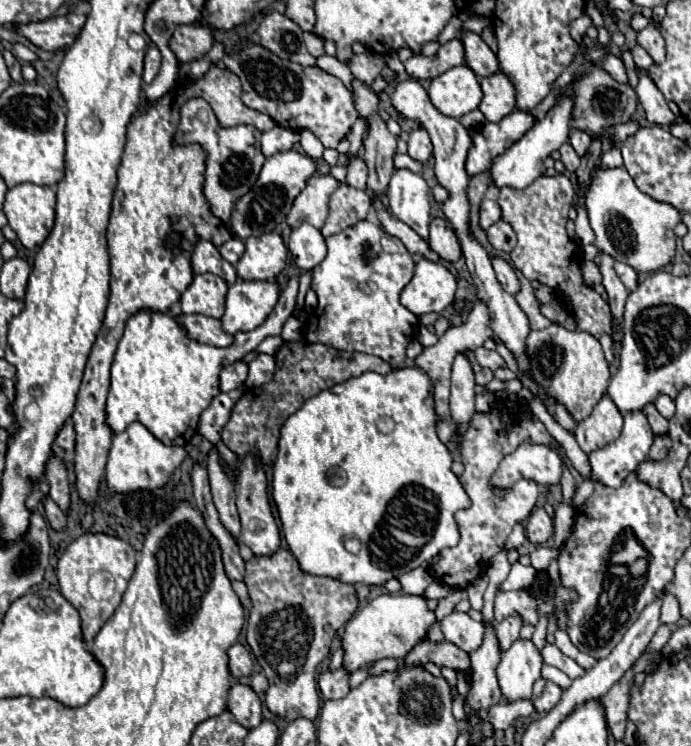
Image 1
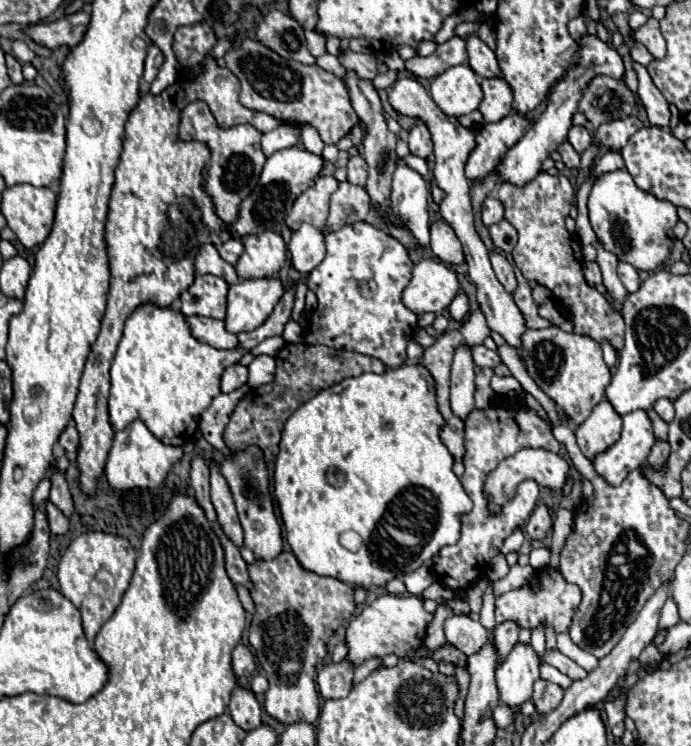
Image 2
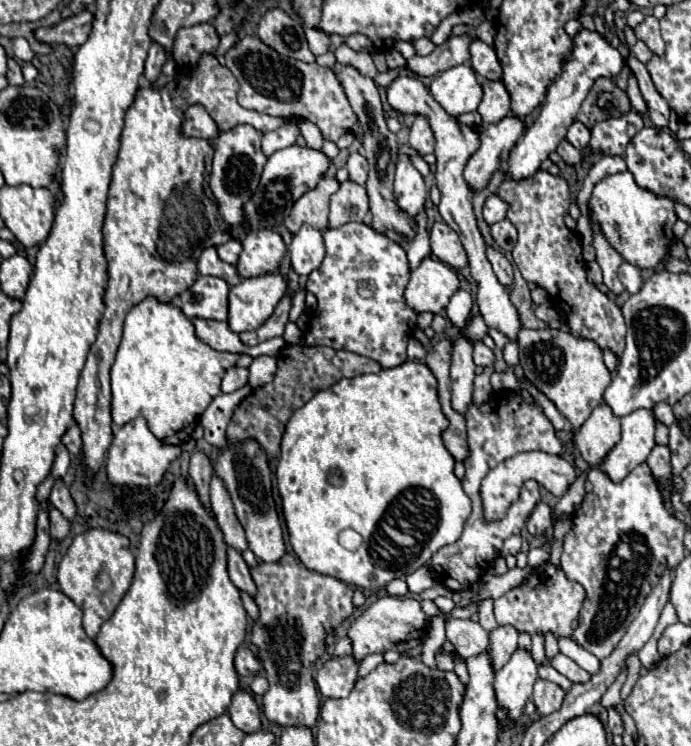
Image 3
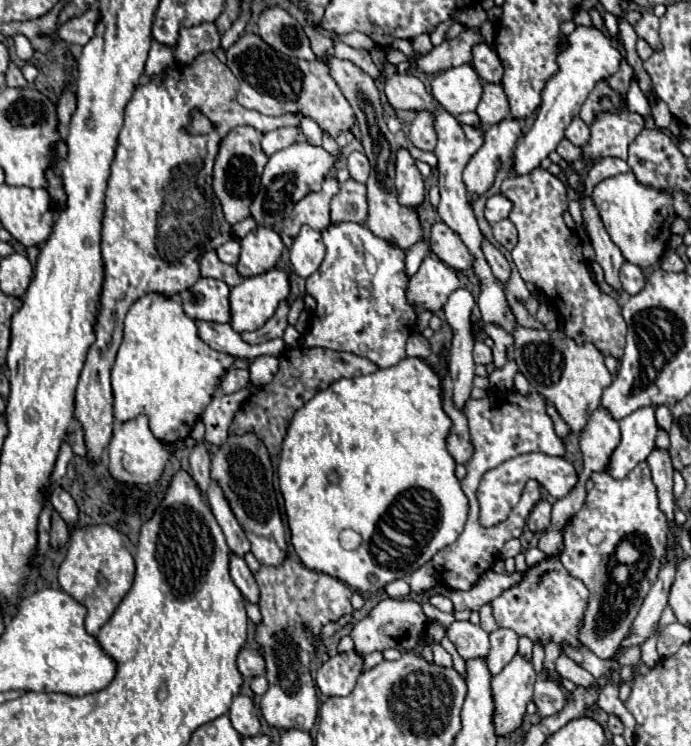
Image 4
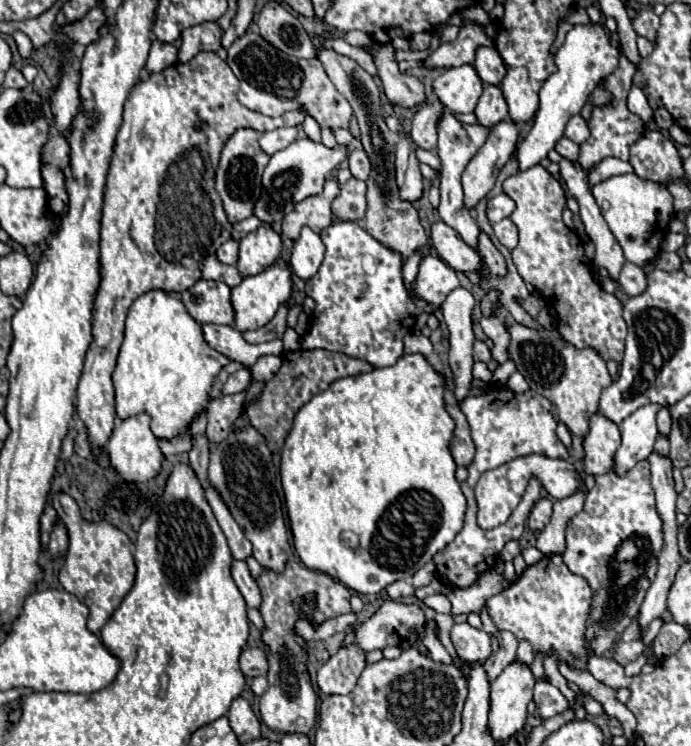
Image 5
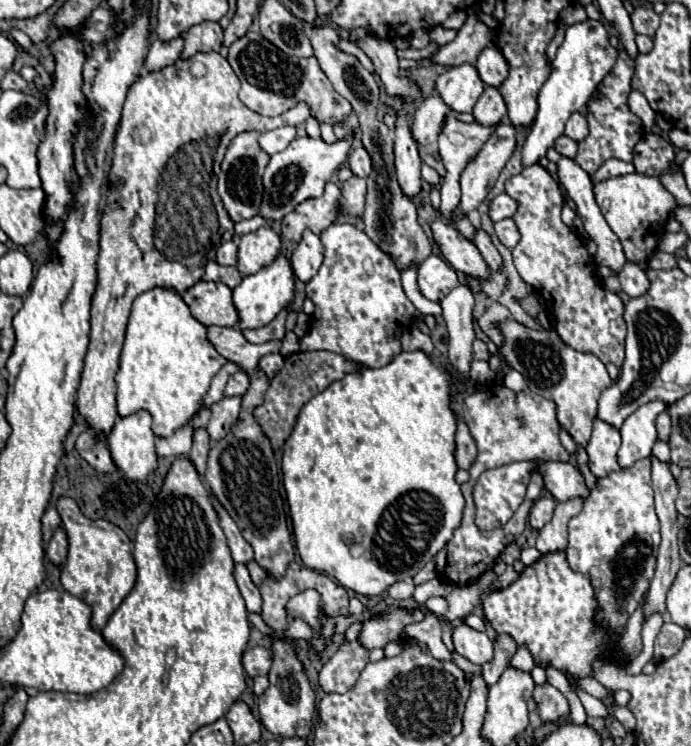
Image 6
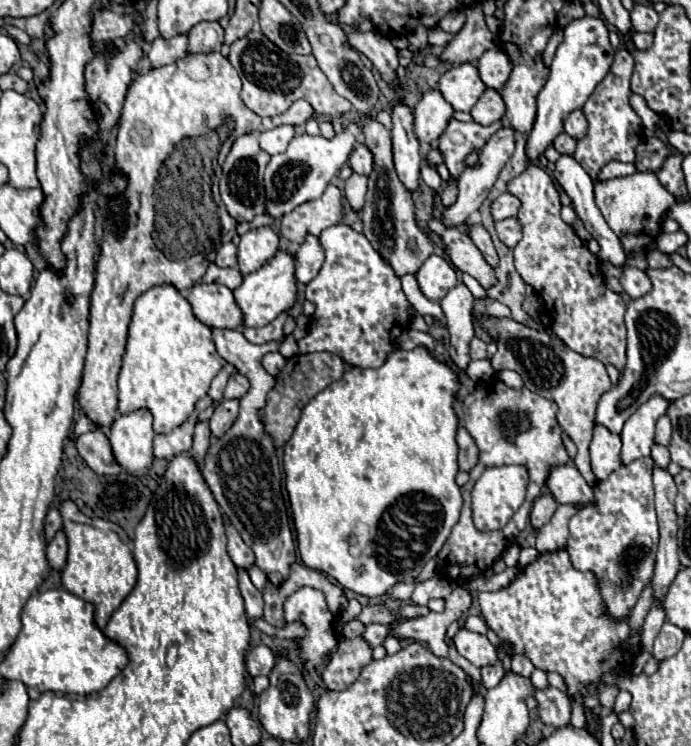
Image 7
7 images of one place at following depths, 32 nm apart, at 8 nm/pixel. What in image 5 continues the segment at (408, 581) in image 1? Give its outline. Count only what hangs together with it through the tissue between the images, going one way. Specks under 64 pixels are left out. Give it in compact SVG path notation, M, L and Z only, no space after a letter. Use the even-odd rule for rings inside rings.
M428 562L426 566L422 566L414 576L412 576L412 586L418 590L418 588L422 588L422 586L428 586L432 580L434 580L434 564L432 562Z

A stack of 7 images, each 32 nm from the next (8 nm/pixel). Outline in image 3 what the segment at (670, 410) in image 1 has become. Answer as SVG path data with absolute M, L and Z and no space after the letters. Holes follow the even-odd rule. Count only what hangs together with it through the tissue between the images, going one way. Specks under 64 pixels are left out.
M660 402L660 404L656 404L652 410L654 410L656 418L658 418L662 424L666 424L666 426L672 424L672 420L674 420L674 412L672 412L672 406L670 406L670 404Z

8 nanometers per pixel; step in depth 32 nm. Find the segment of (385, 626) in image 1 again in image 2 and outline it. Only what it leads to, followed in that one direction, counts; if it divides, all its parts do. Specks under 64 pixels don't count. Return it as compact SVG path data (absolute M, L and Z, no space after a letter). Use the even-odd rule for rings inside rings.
M406 594L378 596L374 602L364 606L360 614L354 616L352 622L348 624L344 638L348 646L346 660L350 660L354 668L358 668L368 658L384 658L388 654L396 654L398 658L404 658L424 642L426 628L432 622L432 618L434 614L424 610L424 602L418 596L406 596Z

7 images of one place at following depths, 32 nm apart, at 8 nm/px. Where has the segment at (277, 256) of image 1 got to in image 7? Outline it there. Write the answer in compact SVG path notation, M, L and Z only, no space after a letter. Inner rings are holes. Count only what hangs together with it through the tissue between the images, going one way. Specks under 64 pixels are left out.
M270 226L246 232L238 244L238 268L246 276L262 268L278 252L278 234Z

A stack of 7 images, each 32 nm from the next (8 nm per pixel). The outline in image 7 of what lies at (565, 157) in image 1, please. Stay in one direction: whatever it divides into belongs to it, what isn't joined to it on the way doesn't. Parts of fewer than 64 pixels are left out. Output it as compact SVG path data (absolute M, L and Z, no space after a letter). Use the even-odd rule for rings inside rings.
M562 132L562 134L554 140L554 148L556 148L560 154L568 154L568 156L572 156L574 150L576 150L576 140L570 138L566 132Z

